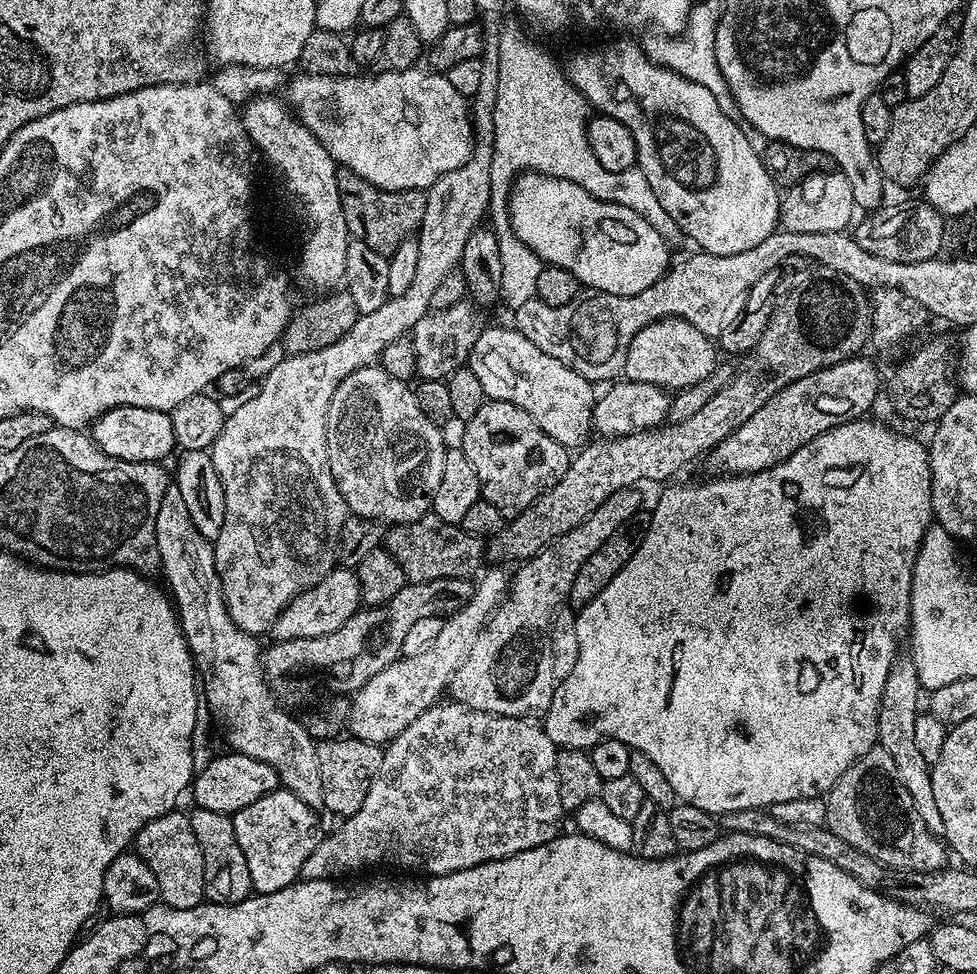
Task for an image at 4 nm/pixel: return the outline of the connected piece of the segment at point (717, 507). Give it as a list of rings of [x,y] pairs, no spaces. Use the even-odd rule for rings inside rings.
[[[861,418],[861,419],[859,419],[859,420],[851,420],[851,421],[850,421],[850,422],[846,422],[846,423],[845,423],[845,424],[843,424],[843,425],[842,425],[842,426],[834,426],[834,427],[833,427],[833,428],[831,428],[831,429],[830,429],[830,430],[826,430],[826,434],[818,434],[818,438],[814,438],[814,439],[813,439],[813,440],[811,440],[811,441],[810,441],[810,442],[806,442],[806,446],[802,446],[802,450],[794,450],[794,454],[790,454],[790,458],[789,458],[789,459],[788,459],[788,460],[783,460],[783,462],[781,462],[781,464],[775,464],[775,466],[774,466],[774,467],[772,467],[772,468],[767,468],[767,469],[766,469],[766,470],[762,470],[762,471],[761,471],[761,472],[751,472],[751,473],[750,473],[750,474],[746,474],[746,475],[745,475],[745,476],[720,476],[720,477],[719,477],[719,478],[708,478],[708,479],[712,479],[712,480],[708,480],[708,481],[706,481],[706,482],[705,482],[705,484],[676,484],[676,483],[673,483],[673,484],[672,484],[672,485],[671,485],[671,486],[668,486],[668,487],[672,487],[672,486],[673,486],[673,488],[668,488],[668,489],[666,489],[666,490],[665,490],[665,492],[664,492],[664,493],[662,493],[662,494],[661,494],[661,496],[660,496],[660,497],[658,497],[658,498],[657,498],[657,500],[656,500],[656,509],[654,509],[654,510],[653,510],[653,509],[651,509],[651,512],[650,512],[650,519],[649,519],[649,521],[648,521],[648,527],[647,527],[647,529],[646,529],[646,531],[645,531],[645,533],[644,533],[644,537],[643,537],[643,538],[642,538],[642,542],[641,542],[641,543],[640,543],[640,545],[639,545],[639,546],[638,546],[638,550],[637,550],[637,551],[636,551],[636,552],[635,552],[635,554],[633,554],[633,556],[632,556],[632,557],[631,557],[631,558],[630,558],[630,562],[626,562],[626,566],[622,566],[622,570],[618,570],[618,574],[614,574],[614,578],[610,578],[610,582],[609,582],[609,583],[608,583],[608,585],[607,585],[607,586],[606,586],[606,590],[602,590],[602,594],[598,594],[598,595],[597,595],[597,596],[596,596],[596,597],[594,597],[594,599],[593,599],[593,600],[591,600],[591,601],[590,601],[590,602],[589,602],[589,604],[588,604],[588,605],[587,605],[587,606],[585,606],[585,608],[582,608],[582,609],[579,609],[579,612],[578,612],[578,615],[577,615],[577,617],[576,617],[576,629],[577,629],[577,630],[578,630],[578,662],[574,662],[574,670],[570,670],[570,674],[566,674],[566,678],[565,678],[565,680],[564,680],[564,681],[562,681],[562,682],[561,682],[561,684],[560,684],[560,685],[559,685],[559,686],[558,686],[558,688],[557,688],[557,689],[555,689],[555,690],[553,690],[553,692],[552,692],[552,701],[551,701],[551,702],[550,702],[550,706],[549,706],[549,707],[548,707],[548,711],[547,711],[547,712],[545,712],[545,713],[543,713],[543,716],[542,716],[542,727],[543,727],[543,729],[544,729],[544,732],[545,732],[545,733],[546,733],[546,734],[547,734],[547,735],[548,735],[548,737],[549,737],[549,738],[550,738],[550,742],[554,742],[554,743],[555,743],[555,744],[556,744],[556,746],[557,746],[557,749],[562,749],[562,748],[578,748],[578,749],[581,749],[581,750],[590,750],[590,749],[591,749],[591,748],[592,748],[592,747],[594,747],[594,746],[595,746],[595,745],[596,745],[596,744],[597,744],[597,743],[598,743],[598,742],[602,742],[602,741],[603,741],[603,740],[617,740],[617,741],[618,741],[618,742],[622,742],[622,743],[623,743],[623,744],[625,744],[625,746],[626,746],[626,747],[627,747],[627,748],[631,748],[631,749],[632,749],[632,751],[633,751],[633,752],[641,752],[641,753],[642,753],[642,754],[646,754],[646,758],[650,758],[650,759],[652,759],[652,761],[653,761],[653,762],[655,762],[655,764],[657,764],[657,765],[658,765],[658,770],[662,770],[662,774],[666,774],[666,779],[667,779],[667,780],[668,780],[668,781],[670,781],[670,786],[671,786],[671,787],[672,787],[672,789],[673,789],[673,790],[674,790],[674,794],[675,794],[675,795],[676,795],[676,798],[677,798],[677,801],[680,801],[680,802],[683,802],[683,803],[686,803],[686,804],[689,804],[689,805],[690,805],[690,806],[698,806],[698,810],[706,810],[706,811],[707,811],[707,812],[710,812],[710,813],[712,813],[712,815],[713,815],[713,816],[715,816],[715,817],[717,817],[717,818],[719,818],[719,817],[720,817],[720,816],[721,816],[721,815],[723,815],[723,814],[724,814],[724,813],[725,813],[725,812],[730,812],[730,811],[738,811],[738,810],[750,810],[750,809],[751,809],[751,808],[761,808],[761,809],[767,809],[767,810],[768,810],[768,809],[771,809],[771,807],[772,807],[772,805],[774,805],[774,804],[777,804],[777,803],[778,803],[778,802],[790,802],[790,801],[791,801],[791,800],[793,800],[793,799],[794,799],[794,798],[810,798],[810,797],[811,797],[811,796],[818,796],[818,797],[823,797],[823,796],[824,796],[824,795],[825,795],[825,794],[826,794],[826,793],[828,793],[828,792],[829,792],[829,790],[831,790],[831,789],[832,789],[832,788],[833,788],[833,786],[835,786],[835,784],[836,784],[836,783],[837,783],[837,782],[838,782],[838,778],[842,778],[842,774],[846,774],[846,770],[847,770],[847,769],[848,769],[848,768],[849,768],[849,767],[850,767],[850,766],[851,766],[851,764],[852,764],[852,763],[854,763],[854,762],[855,762],[855,760],[857,760],[857,759],[858,759],[858,758],[862,758],[862,754],[866,754],[866,753],[867,753],[867,752],[869,752],[869,750],[871,750],[871,748],[875,748],[875,747],[877,747],[877,744],[878,744],[878,741],[877,741],[877,739],[876,739],[876,735],[877,735],[877,734],[878,734],[878,710],[879,710],[879,709],[880,709],[880,699],[881,699],[881,698],[882,698],[882,686],[886,686],[886,674],[890,674],[890,670],[891,670],[891,669],[892,669],[892,666],[893,666],[893,664],[895,664],[895,663],[896,663],[896,661],[897,661],[897,659],[898,659],[898,653],[896,653],[896,620],[904,620],[904,621],[907,621],[907,620],[908,620],[908,619],[909,619],[909,615],[908,615],[908,607],[909,607],[909,606],[910,606],[910,594],[911,594],[911,593],[912,593],[912,575],[913,575],[913,574],[914,574],[914,562],[915,562],[915,561],[916,561],[916,556],[917,556],[917,555],[918,555],[918,553],[919,553],[919,552],[920,552],[920,543],[921,543],[921,542],[922,542],[922,538],[923,538],[923,537],[924,537],[924,534],[925,534],[925,532],[927,532],[927,531],[928,531],[928,529],[929,529],[929,528],[931,528],[931,527],[933,527],[933,524],[934,524],[934,517],[933,517],[933,515],[932,515],[932,475],[931,475],[931,474],[930,474],[930,462],[929,462],[929,461],[928,461],[928,449],[927,449],[927,447],[925,447],[925,445],[924,445],[924,444],[923,444],[923,443],[922,443],[922,444],[921,444],[921,445],[920,445],[920,444],[919,444],[919,442],[918,442],[918,441],[916,441],[916,440],[915,440],[915,438],[914,438],[914,437],[912,437],[912,436],[903,436],[903,434],[902,434],[902,433],[900,433],[900,432],[895,432],[895,430],[894,430],[894,429],[892,429],[892,428],[887,428],[887,426],[886,426],[886,425],[884,425],[884,424],[879,424],[879,422],[878,422],[878,421],[876,421],[876,420],[868,420],[868,419],[872,419],[872,418]]]

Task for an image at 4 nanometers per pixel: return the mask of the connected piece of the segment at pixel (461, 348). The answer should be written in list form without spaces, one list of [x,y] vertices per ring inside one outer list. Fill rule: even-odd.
[[[467,299],[449,303],[444,310],[430,310],[412,328],[410,333],[414,342],[414,358],[416,359],[416,376],[420,380],[447,381],[454,370],[465,367],[468,355],[481,332],[486,327],[484,316],[475,303]],[[468,303],[468,304],[467,304]],[[476,307],[476,308],[475,308]]]

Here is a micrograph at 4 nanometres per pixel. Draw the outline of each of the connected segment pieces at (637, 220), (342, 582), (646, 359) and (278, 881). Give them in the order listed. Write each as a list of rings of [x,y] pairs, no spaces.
[[[521,172],[516,177],[514,187],[508,197],[508,220],[512,224],[512,229],[516,237],[531,252],[538,254],[538,258],[543,260],[545,265],[553,264],[562,270],[570,270],[570,274],[574,274],[574,278],[578,278],[580,285],[593,292],[605,292],[606,294],[618,294],[619,296],[642,294],[642,290],[654,286],[654,282],[658,282],[658,278],[662,278],[670,267],[670,259],[668,260],[669,241],[664,240],[662,234],[658,234],[658,230],[654,230],[654,226],[650,226],[650,222],[646,222],[646,218],[634,214],[634,210],[630,210],[621,204],[608,204],[604,200],[594,198],[586,190],[582,190],[582,186],[578,186],[569,180],[559,180],[553,176],[543,176],[540,172]]]
[[[337,566],[325,580],[319,580],[312,588],[297,594],[278,614],[270,632],[276,640],[322,638],[322,634],[334,634],[338,626],[345,624],[361,608],[360,583],[355,571],[348,566]]]
[[[668,316],[665,320],[655,320],[634,336],[626,354],[623,375],[634,382],[657,384],[665,390],[689,388],[702,382],[718,367],[716,352],[718,348],[713,337],[702,334],[698,326],[690,326],[690,322],[682,318]]]
[[[283,786],[231,813],[231,818],[234,834],[238,834],[238,846],[242,846],[250,870],[250,882],[260,894],[277,892],[301,879],[302,862],[314,854],[314,846],[322,838],[322,820],[317,809]]]

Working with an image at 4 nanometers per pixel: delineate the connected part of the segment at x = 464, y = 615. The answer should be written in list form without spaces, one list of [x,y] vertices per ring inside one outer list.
[[[492,566],[492,569],[485,574],[479,581],[475,581],[472,597],[466,606],[462,606],[462,610],[458,610],[452,616],[444,620],[442,630],[438,633],[438,638],[434,638],[434,642],[430,642],[430,646],[426,646],[424,652],[419,652],[413,656],[405,656],[394,661],[390,666],[386,666],[386,670],[382,670],[382,674],[374,674],[374,678],[370,678],[370,682],[366,682],[366,686],[362,686],[357,692],[351,693],[352,709],[348,712],[348,724],[346,720],[346,728],[348,728],[353,737],[358,740],[365,740],[371,744],[381,746],[387,745],[398,734],[402,734],[402,730],[406,730],[406,726],[410,726],[410,722],[414,722],[414,718],[418,718],[425,710],[431,708],[433,704],[441,699],[440,696],[445,695],[446,689],[452,683],[452,676],[458,670],[458,666],[472,652],[474,638],[478,638],[478,634],[484,629],[484,625],[488,623],[488,619],[496,613],[500,606],[500,601],[504,599],[509,587],[509,573],[504,573],[500,566]]]

